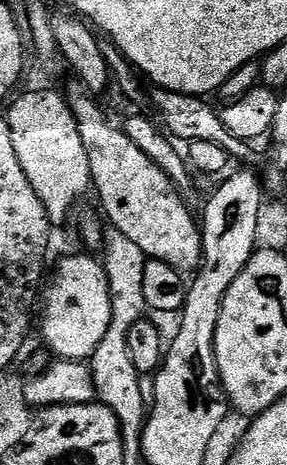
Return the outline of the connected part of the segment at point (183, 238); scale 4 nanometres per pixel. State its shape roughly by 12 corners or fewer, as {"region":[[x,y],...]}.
{"region":[[78,80],[65,97],[114,229],[181,272],[203,235],[174,183]]}

